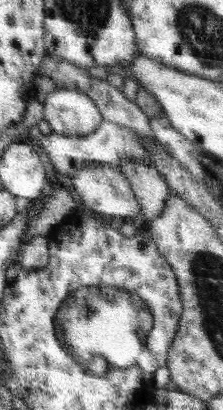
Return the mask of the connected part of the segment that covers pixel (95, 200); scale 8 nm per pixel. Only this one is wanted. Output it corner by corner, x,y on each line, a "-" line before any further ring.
89,163
71,177
72,186
80,195
83,207
86,206
92,211
109,217
118,216
125,219
140,216
141,208
136,202
134,191
118,166
111,166
108,163

